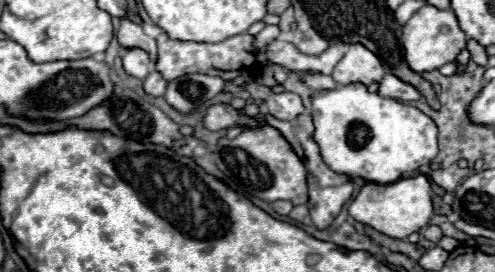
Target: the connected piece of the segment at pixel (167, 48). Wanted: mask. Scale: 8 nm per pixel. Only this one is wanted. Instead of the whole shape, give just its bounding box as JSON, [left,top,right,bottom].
[156,33,258,95]

